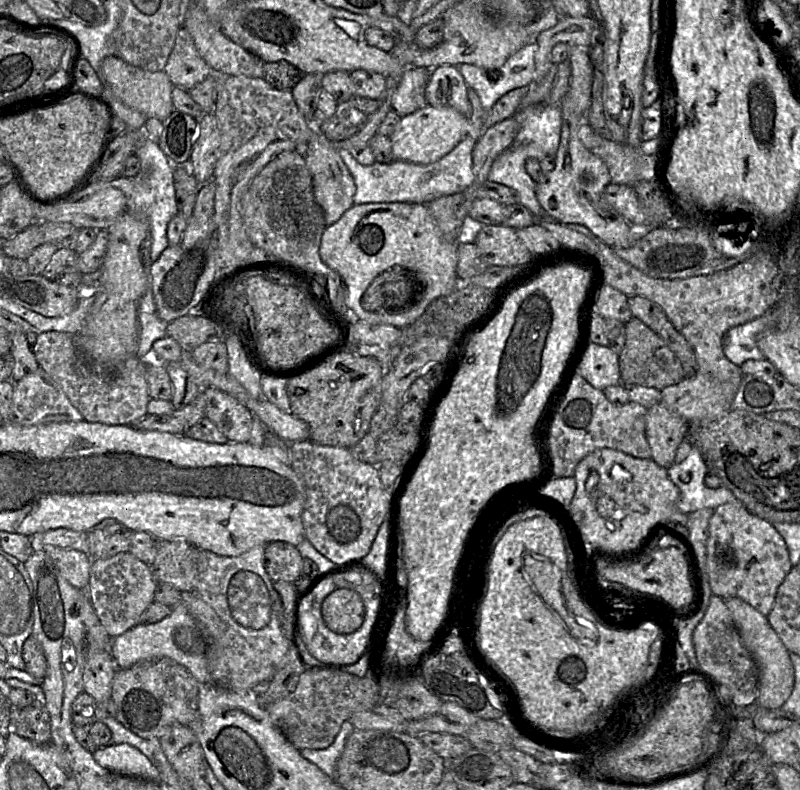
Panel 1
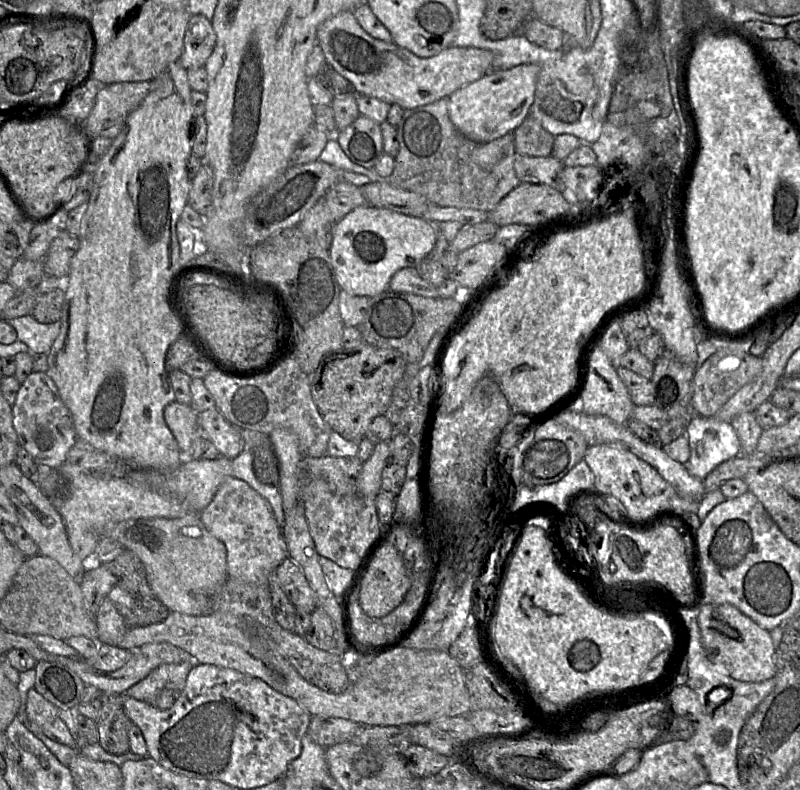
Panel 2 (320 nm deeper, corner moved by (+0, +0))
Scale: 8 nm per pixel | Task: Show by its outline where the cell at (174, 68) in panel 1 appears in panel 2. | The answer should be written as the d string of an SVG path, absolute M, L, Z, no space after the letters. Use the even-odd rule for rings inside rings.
M202 14L191 15L186 26L183 50L178 59L186 69L204 67L216 44L211 21Z

